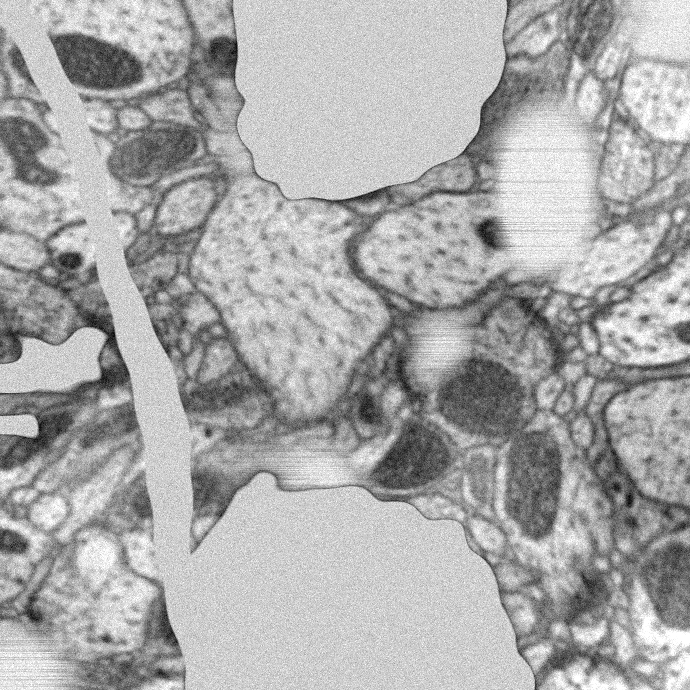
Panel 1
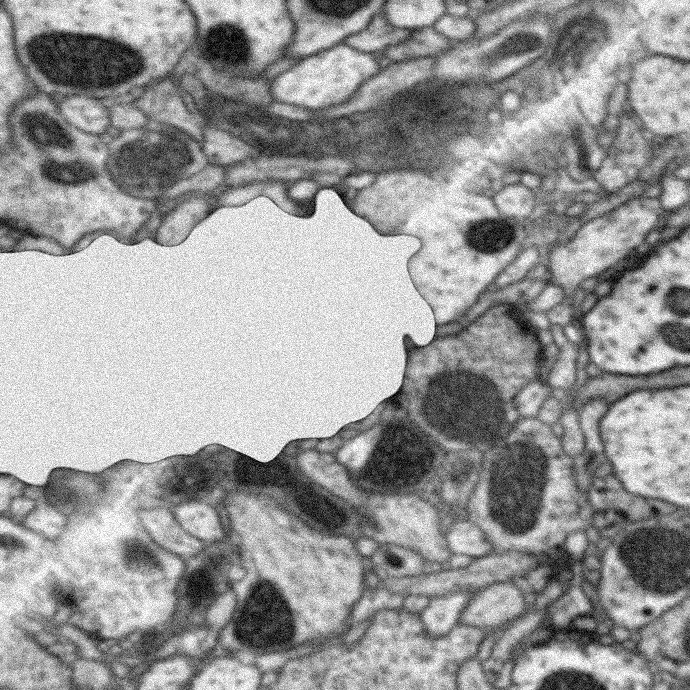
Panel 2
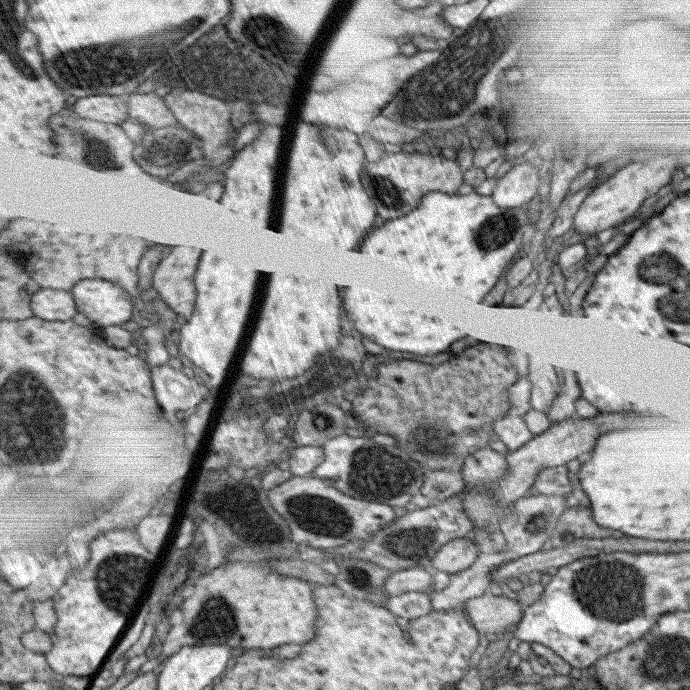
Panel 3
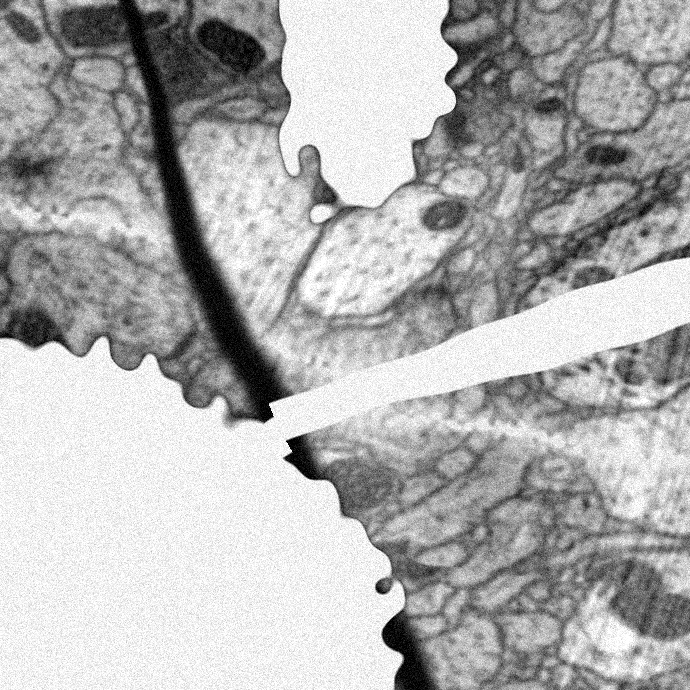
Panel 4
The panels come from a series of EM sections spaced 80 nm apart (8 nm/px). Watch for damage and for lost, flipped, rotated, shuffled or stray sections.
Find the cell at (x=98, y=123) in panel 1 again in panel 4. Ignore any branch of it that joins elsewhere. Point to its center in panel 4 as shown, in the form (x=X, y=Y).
(x=103, y=73)

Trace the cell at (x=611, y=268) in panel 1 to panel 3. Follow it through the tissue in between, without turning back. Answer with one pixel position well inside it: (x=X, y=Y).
(x=618, y=197)

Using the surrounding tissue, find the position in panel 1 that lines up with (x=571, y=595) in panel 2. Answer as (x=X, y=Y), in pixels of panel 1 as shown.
(x=592, y=624)

